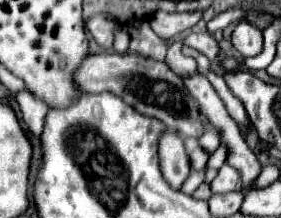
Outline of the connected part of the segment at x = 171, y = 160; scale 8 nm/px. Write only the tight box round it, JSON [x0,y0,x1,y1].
[159,132,191,190]

